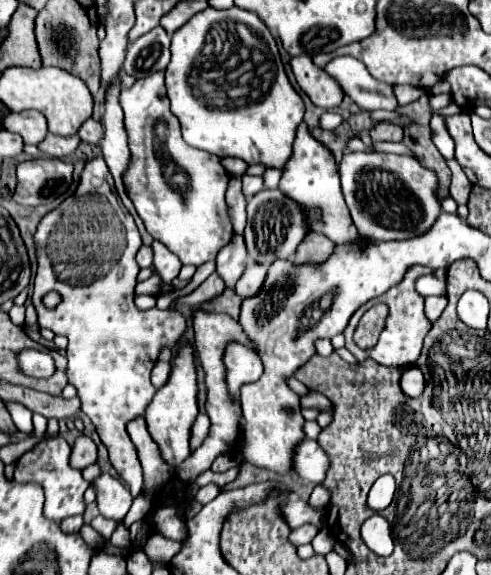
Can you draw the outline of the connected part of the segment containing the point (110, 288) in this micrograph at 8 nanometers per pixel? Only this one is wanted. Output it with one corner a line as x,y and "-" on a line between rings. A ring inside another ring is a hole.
102,156
86,162
78,188
72,196
68,196
60,206
48,212
34,234
36,246
36,260
38,270
34,278
34,294
32,304
38,312
40,328
48,328
54,334
66,336
68,342
68,382
76,386
80,398
80,410
92,420
96,426
104,446
110,452
110,462
122,480
130,486
132,496
142,494
142,466
136,458
136,446
132,444
126,422
144,414
146,406
150,404
156,388
150,384
150,370
158,360
162,346
174,346
180,342
186,330
186,318
174,310
160,310
157,307
142,311
134,304
134,286
136,286
136,252
142,246
138,228
130,212
122,206
120,196
114,190
114,180
108,172
108,166
-
50,290
56,290
62,296
58,308
48,310
42,304
42,296

